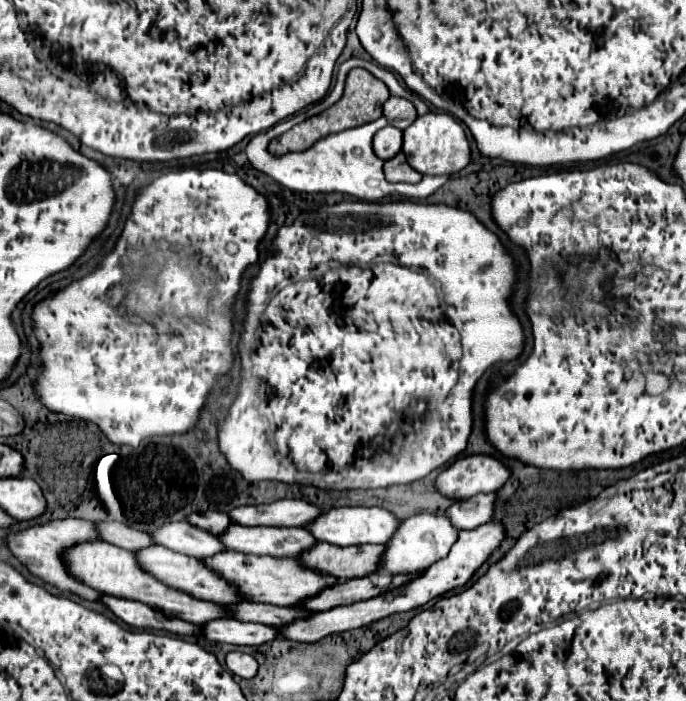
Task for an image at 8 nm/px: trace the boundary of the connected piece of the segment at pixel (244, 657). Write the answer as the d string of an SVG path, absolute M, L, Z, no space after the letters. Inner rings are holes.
M237 650L229 652L225 656L225 664L227 664L227 668L233 674L237 674L241 678L253 678L257 674L257 662L255 662L255 658L249 656L249 654L245 654L245 652L237 652Z

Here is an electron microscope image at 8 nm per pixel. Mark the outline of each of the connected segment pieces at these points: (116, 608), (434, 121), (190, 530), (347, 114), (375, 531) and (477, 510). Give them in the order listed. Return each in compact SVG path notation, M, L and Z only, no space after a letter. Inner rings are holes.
M101 596L97 600L101 606L109 608L117 618L121 618L125 624L133 628L157 628L157 630L167 630L183 636L199 636L199 628L195 624L189 624L179 618L171 618L161 614L159 610L153 610L151 606L137 602L137 600L127 600L127 598L115 598L115 596Z
M429 112L419 116L405 132L403 132L403 154L407 162L421 174L453 174L465 168L471 160L471 148L465 136L463 126L447 112Z
M167 522L149 532L149 536L157 546L165 546L169 550L193 558L205 558L225 550L223 544L211 532L203 532L201 528L191 526L189 522Z
M353 68L349 74L347 74L347 82L345 82L345 92L341 96L339 102L335 102L331 108L327 108L325 112L321 114L315 114L307 120L303 120L301 124L293 126L291 130L287 130L285 134L281 134L279 138L271 140L269 142L269 152L273 156L283 156L287 152L299 152L299 150L307 150L313 142L317 142L319 138L325 138L329 136L331 132L341 132L341 130L347 130L347 128L355 128L355 126L361 126L361 124L367 124L367 122L373 122L377 118L381 118L381 110L383 110L383 104L387 102L389 98L389 90L387 86L377 80L375 76L371 76L367 70L363 68Z
M341 506L319 514L315 520L307 522L303 528L317 540L333 546L359 546L359 544L383 544L391 536L391 530L399 526L399 520L383 508L361 508L361 506Z
M479 494L469 500L459 500L451 504L445 516L451 518L453 526L459 526L459 530L475 528L491 518L493 502L495 502L495 494Z

